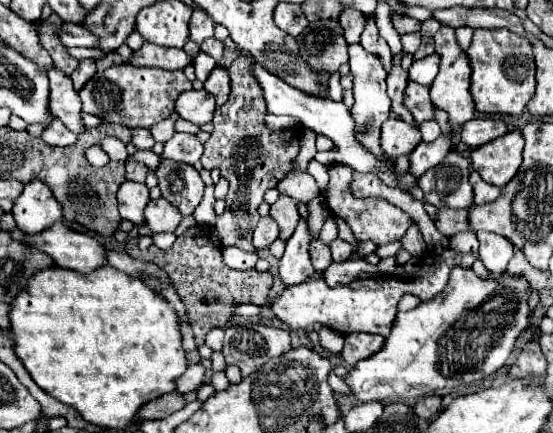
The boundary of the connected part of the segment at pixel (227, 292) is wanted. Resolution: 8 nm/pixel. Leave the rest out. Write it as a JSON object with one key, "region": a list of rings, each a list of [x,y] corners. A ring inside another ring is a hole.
{"region":[[[197,224],[197,226],[189,228],[187,232],[179,234],[175,244],[169,250],[157,248],[153,244],[151,236],[133,236],[127,240],[125,252],[131,258],[151,260],[167,270],[169,278],[175,282],[179,298],[187,306],[187,316],[189,316],[189,322],[193,326],[197,346],[201,346],[205,342],[205,336],[209,330],[223,328],[231,320],[231,314],[233,314],[231,306],[233,304],[243,304],[243,302],[257,304],[257,306],[267,304],[267,294],[269,294],[269,288],[273,284],[273,278],[269,272],[259,274],[257,270],[249,270],[249,272],[231,270],[223,262],[221,242],[219,242],[219,236],[215,234],[215,228],[205,226],[205,224]],[[201,298],[207,298],[211,302],[211,308],[203,308]]]}

